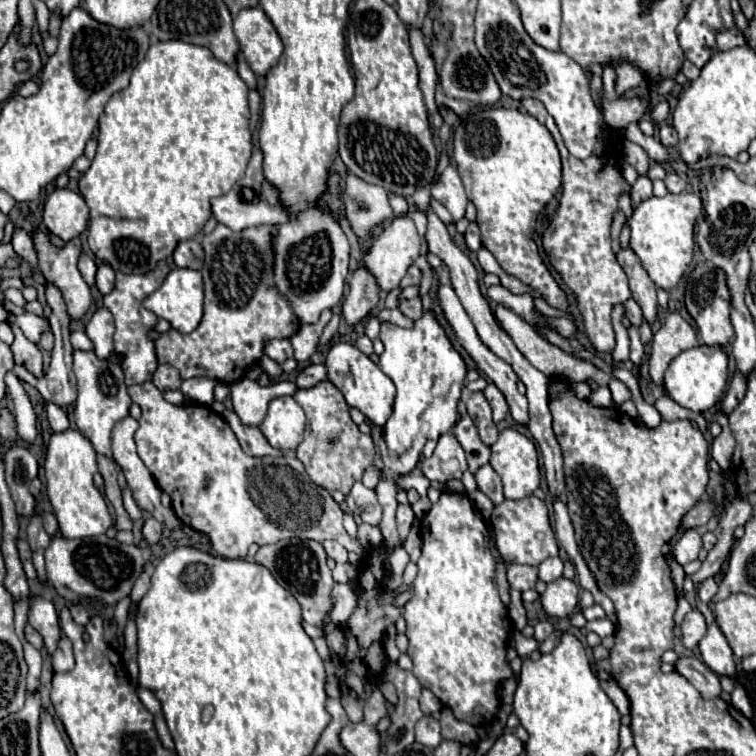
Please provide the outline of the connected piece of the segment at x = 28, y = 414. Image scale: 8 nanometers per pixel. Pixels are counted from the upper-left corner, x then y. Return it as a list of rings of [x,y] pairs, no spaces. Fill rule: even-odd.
[[[8,371],[6,377],[6,389],[14,401],[14,415],[16,415],[16,423],[18,423],[18,435],[24,443],[32,445],[36,441],[36,413],[34,407],[22,387],[22,383],[18,381],[18,377]]]

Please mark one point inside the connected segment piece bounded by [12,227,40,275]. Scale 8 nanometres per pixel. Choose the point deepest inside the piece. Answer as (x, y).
(21, 241)

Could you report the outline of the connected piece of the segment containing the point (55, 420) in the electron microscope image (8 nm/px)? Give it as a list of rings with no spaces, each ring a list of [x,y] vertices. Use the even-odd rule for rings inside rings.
[[[48,403],[46,405],[46,413],[48,413],[48,423],[52,427],[54,433],[62,433],[62,431],[68,431],[70,423],[68,423],[68,415],[64,409],[60,409],[58,405],[54,403]]]

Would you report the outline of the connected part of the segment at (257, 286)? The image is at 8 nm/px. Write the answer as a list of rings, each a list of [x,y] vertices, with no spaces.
[[[218,225],[212,233],[202,235],[206,253],[204,275],[204,317],[188,335],[174,329],[162,333],[156,341],[158,363],[168,363],[180,371],[182,379],[216,377],[234,383],[254,367],[262,355],[266,339],[290,338],[300,321],[290,301],[274,283],[274,225],[258,225],[244,231],[232,231]]]

